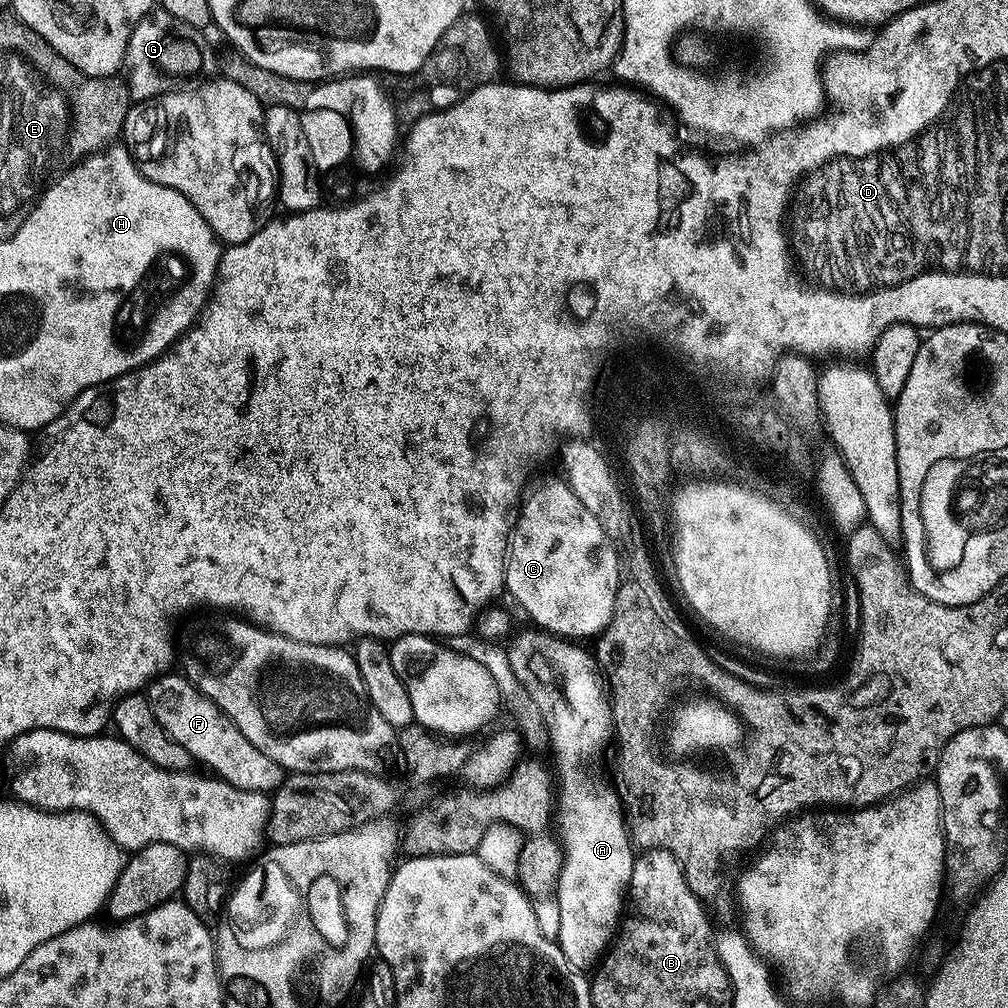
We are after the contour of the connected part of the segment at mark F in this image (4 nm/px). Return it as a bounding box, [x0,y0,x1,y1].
[146,674,286,793]

